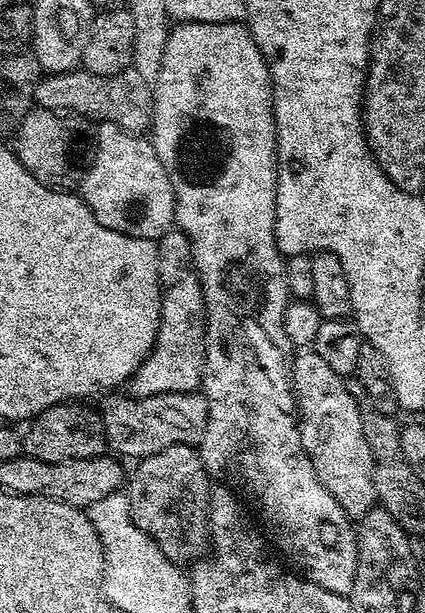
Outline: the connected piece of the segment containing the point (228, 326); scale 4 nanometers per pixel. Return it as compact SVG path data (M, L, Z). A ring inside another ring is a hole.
M185 21L176 24L168 32L165 43L165 55L161 59L161 71L153 82L153 116L149 130L149 140L157 151L157 159L165 167L175 192L175 225L191 240L191 255L193 269L203 285L203 304L207 314L207 338L205 343L205 363L203 364L203 383L201 392L207 399L209 419L205 427L203 440L197 448L199 458L212 478L222 479L228 486L240 485L249 496L255 500L259 508L258 520L267 524L266 532L271 532L270 540L292 561L290 564L306 580L317 583L317 587L325 587L325 591L333 591L337 595L347 597L353 591L353 579L357 571L357 536L356 526L352 518L333 499L333 495L317 479L313 471L313 463L307 458L303 449L303 440L297 424L297 398L291 387L289 376L289 358L293 353L290 339L285 335L283 320L285 307L289 300L287 292L287 263L275 242L275 208L277 207L277 175L279 174L279 152L275 142L275 108L271 98L271 76L267 60L253 39L251 30L246 24L233 23L197 23Z

